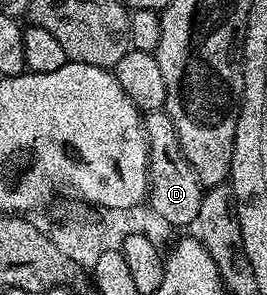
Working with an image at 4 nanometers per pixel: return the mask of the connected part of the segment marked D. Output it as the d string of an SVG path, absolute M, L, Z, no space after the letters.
M165 109L151 110L143 117L142 127L146 133L146 141L150 143L148 206L154 209L156 217L163 218L170 226L193 227L198 221L204 187L180 148L180 140L172 120L166 115Z

